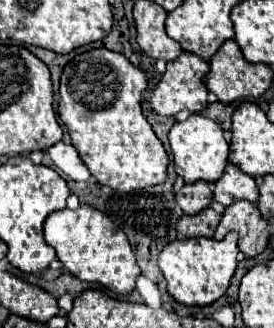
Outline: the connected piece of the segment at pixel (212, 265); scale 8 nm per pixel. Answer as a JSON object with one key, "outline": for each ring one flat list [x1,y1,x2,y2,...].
{"outline":[[235,231,227,233,223,241,197,237,197,239,183,239,183,241,169,243,159,255,159,267,165,275,169,295,177,303,183,303,183,305,205,307,205,305,215,303,219,297,225,295,231,283,231,277,237,269,237,259,235,259,237,253,239,249,237,249]]}

